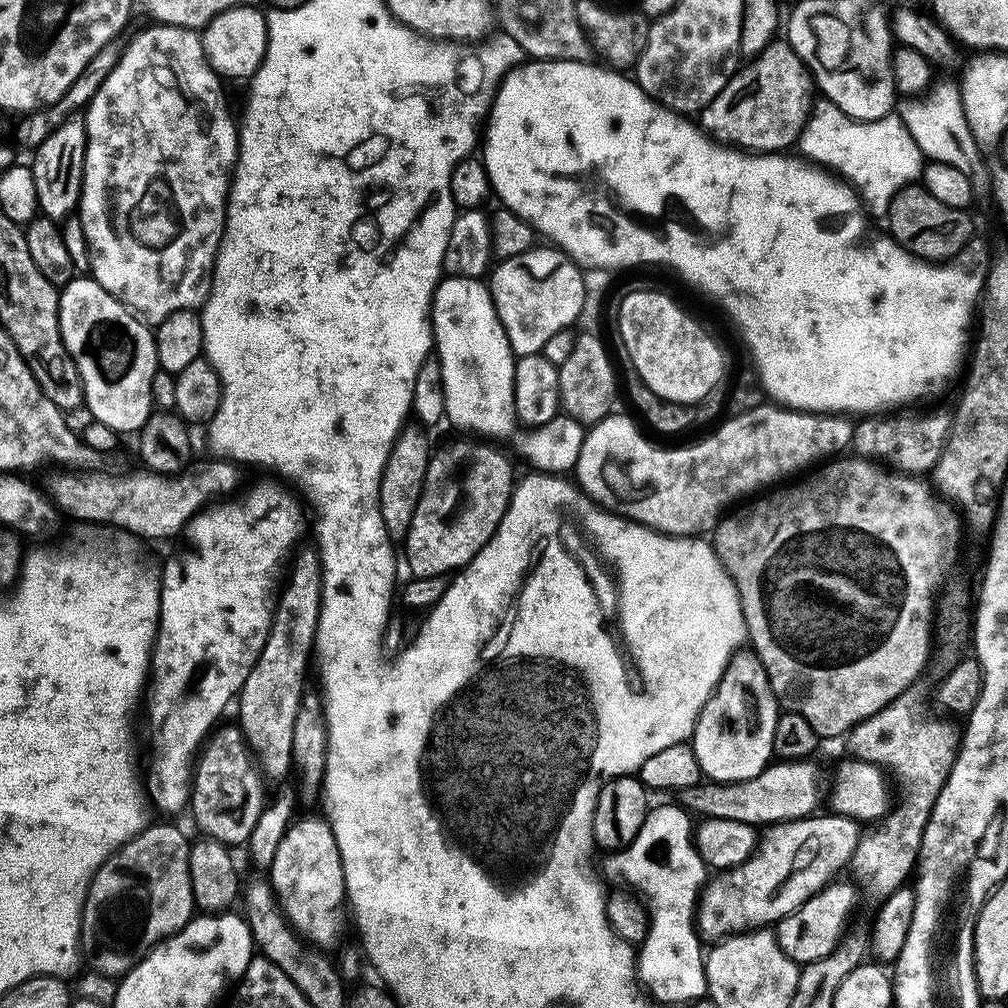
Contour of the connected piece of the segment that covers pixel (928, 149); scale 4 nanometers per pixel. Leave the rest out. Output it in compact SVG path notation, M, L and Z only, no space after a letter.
M955 87L944 88L941 92L934 93L932 99L925 104L918 105L912 112L910 127L913 138L920 145L921 153L929 161L949 164L970 177L979 177L982 148L976 144L971 127L967 125L961 95Z

